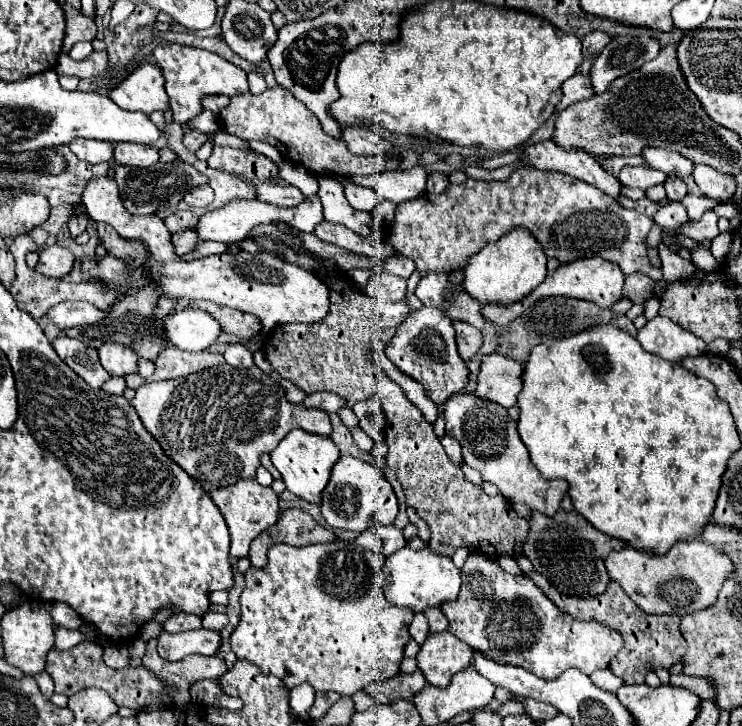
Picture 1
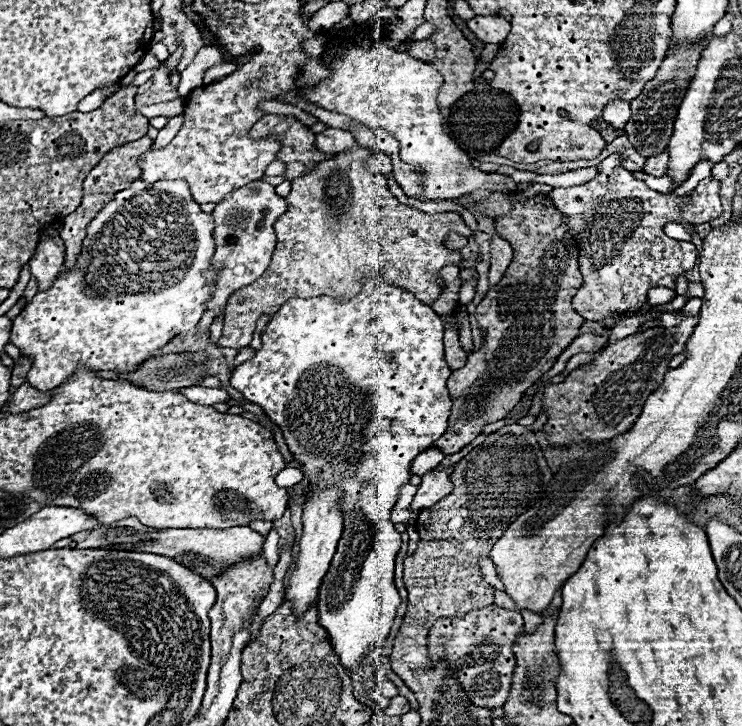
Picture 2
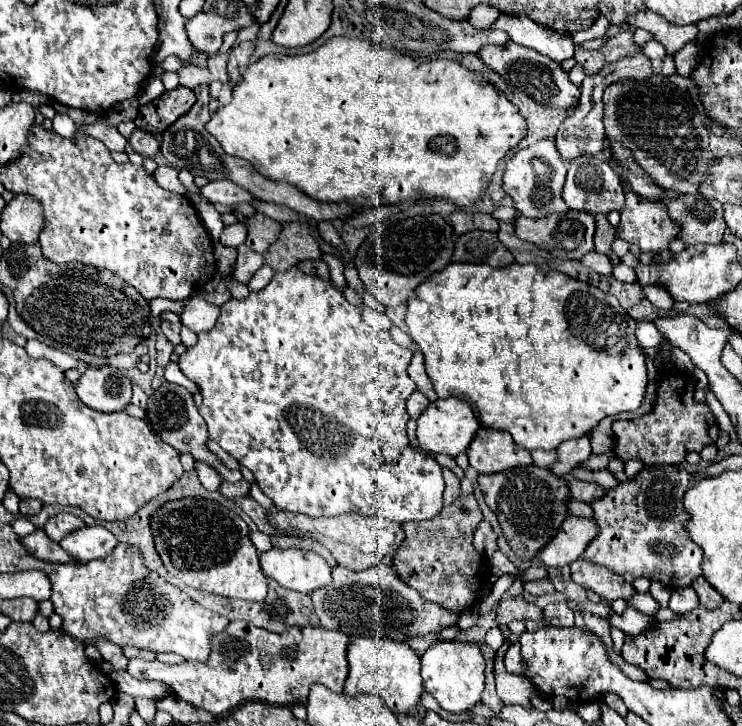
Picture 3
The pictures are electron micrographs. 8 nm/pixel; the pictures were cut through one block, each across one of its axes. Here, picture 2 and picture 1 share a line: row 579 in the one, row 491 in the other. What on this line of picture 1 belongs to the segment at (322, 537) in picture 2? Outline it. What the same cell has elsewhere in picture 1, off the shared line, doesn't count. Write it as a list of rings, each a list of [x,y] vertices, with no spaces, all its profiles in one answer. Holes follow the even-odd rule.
[[[292,430],[280,444],[276,450],[272,450],[270,454],[272,464],[278,468],[278,472],[282,474],[282,480],[286,484],[286,488],[312,502],[312,504],[320,504],[322,500],[322,490],[326,488],[328,480],[330,480],[330,470],[336,464],[336,460],[340,458],[340,450],[338,446],[324,436],[316,436],[304,430]]]

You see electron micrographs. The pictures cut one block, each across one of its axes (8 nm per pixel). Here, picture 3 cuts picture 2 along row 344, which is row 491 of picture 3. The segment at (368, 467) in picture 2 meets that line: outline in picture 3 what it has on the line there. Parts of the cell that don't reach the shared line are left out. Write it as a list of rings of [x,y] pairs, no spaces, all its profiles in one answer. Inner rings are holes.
[[[296,266],[274,274],[270,284],[260,292],[250,292],[246,300],[228,300],[220,308],[220,318],[216,326],[210,332],[198,334],[198,342],[188,348],[180,360],[180,370],[196,382],[202,394],[200,414],[208,424],[208,434],[214,442],[218,442],[228,454],[232,454],[240,466],[246,466],[250,472],[254,472],[256,484],[260,490],[274,500],[274,504],[280,510],[286,512],[302,512],[308,516],[338,516],[338,514],[362,514],[362,516],[380,516],[392,522],[422,522],[432,520],[442,510],[442,492],[444,492],[444,478],[442,468],[438,462],[428,454],[418,454],[410,444],[406,436],[406,400],[414,392],[416,384],[412,384],[406,368],[408,360],[412,358],[412,350],[396,344],[388,332],[374,330],[368,326],[368,322],[362,320],[362,314],[356,306],[348,304],[342,292],[338,292],[330,280],[322,280],[310,274],[300,272]]]

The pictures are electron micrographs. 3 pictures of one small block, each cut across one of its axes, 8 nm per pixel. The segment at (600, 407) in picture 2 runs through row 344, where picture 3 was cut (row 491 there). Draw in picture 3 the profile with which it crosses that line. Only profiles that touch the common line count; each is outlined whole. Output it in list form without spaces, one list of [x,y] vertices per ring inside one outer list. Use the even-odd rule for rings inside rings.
[[[644,466],[634,478],[616,484],[602,498],[594,500],[590,506],[594,510],[598,534],[590,540],[588,548],[584,550],[584,558],[594,564],[610,568],[612,572],[620,574],[628,584],[632,584],[636,578],[646,576],[650,580],[662,582],[666,588],[690,586],[692,580],[702,576],[700,572],[702,552],[700,546],[692,544],[692,540],[688,540],[688,534],[684,532],[684,508],[680,508],[680,500],[688,490],[688,482],[690,482],[690,474],[684,468]]]

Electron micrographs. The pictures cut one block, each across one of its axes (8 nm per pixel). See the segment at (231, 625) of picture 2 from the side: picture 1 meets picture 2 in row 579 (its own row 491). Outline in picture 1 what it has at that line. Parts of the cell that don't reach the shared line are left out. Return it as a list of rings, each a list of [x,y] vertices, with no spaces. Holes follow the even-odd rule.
[[[240,480],[240,484],[220,488],[220,490],[212,492],[210,496],[228,524],[230,538],[232,538],[232,542],[230,542],[230,556],[232,558],[248,556],[252,540],[260,532],[264,532],[266,528],[274,526],[278,520],[278,512],[280,512],[278,510],[278,496],[272,492],[272,488],[266,488],[266,486],[258,484],[256,480]]]

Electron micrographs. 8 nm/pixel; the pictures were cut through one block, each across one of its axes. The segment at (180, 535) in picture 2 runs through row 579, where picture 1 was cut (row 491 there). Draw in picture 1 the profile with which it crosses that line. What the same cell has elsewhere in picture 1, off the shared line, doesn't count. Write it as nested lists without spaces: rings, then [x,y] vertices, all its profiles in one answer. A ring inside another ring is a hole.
[[[220,364],[180,380],[146,382],[136,390],[132,406],[166,456],[176,460],[208,494],[238,480],[254,478],[260,456],[270,454],[294,428],[318,436],[332,434],[326,412],[286,402],[280,384],[256,366],[246,370]]]

